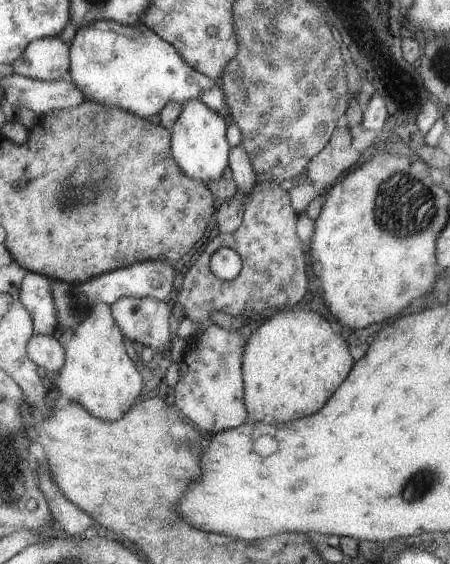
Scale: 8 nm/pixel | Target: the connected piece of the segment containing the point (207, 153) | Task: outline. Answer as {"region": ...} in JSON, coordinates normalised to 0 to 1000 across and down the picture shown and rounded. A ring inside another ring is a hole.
{"region":[[[418,176],[404,184],[404,202],[389,223],[380,227],[380,270],[398,289],[398,296],[420,314],[449,321],[493,316],[498,298],[509,294],[513,270],[502,245],[502,216],[491,202],[480,202],[453,179]]]}

